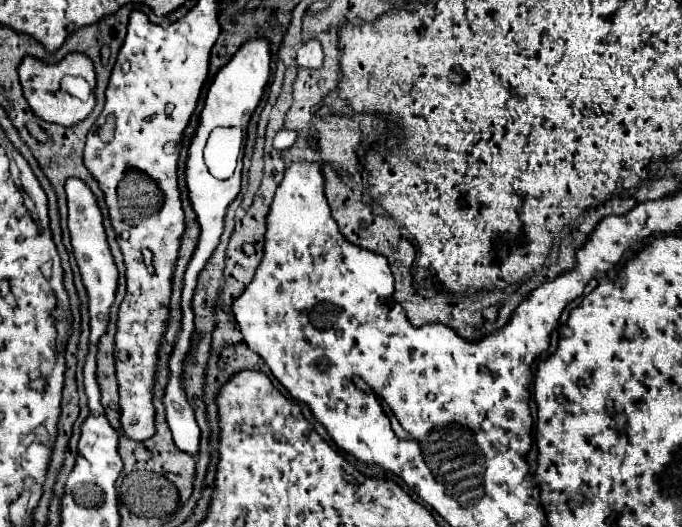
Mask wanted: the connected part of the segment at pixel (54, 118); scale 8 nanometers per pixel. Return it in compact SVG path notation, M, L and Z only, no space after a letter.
M71 52L69 56L65 56L61 62L57 64L45 64L41 60L37 60L35 56L25 56L23 62L19 64L19 80L23 86L23 96L29 102L31 110L43 118L45 122L53 122L53 124L61 124L61 126L73 126L81 120L85 120L85 116L93 110L95 106L95 96L89 96L85 102L71 96L69 92L65 92L61 88L61 78L73 74L73 76L83 76L85 80L95 80L95 68L93 62L89 60L89 56L81 54L81 52Z

